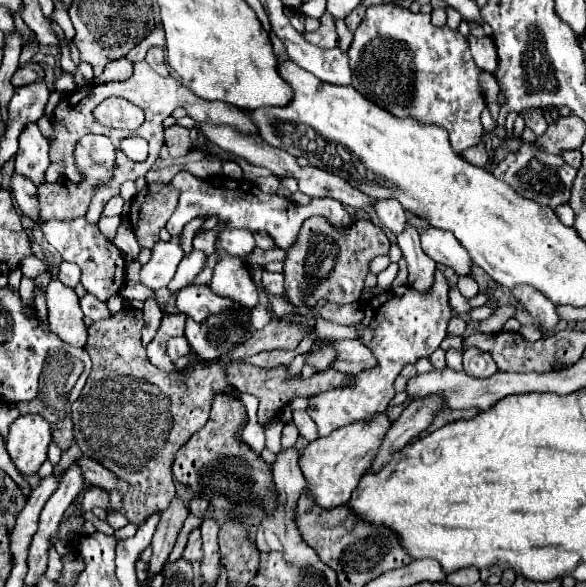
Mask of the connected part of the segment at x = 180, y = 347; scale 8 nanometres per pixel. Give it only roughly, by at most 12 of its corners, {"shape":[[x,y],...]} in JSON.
{"shape":[[184,336],[168,340],[168,356],[178,360],[192,348]]}

